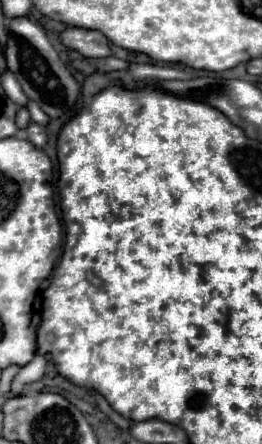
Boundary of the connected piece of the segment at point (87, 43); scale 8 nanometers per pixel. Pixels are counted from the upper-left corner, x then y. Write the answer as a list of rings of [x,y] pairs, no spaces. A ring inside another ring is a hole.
[[[66,28],[58,34],[58,38],[66,48],[76,50],[82,56],[88,56],[88,58],[106,58],[106,56],[110,56],[108,40],[96,30]]]

